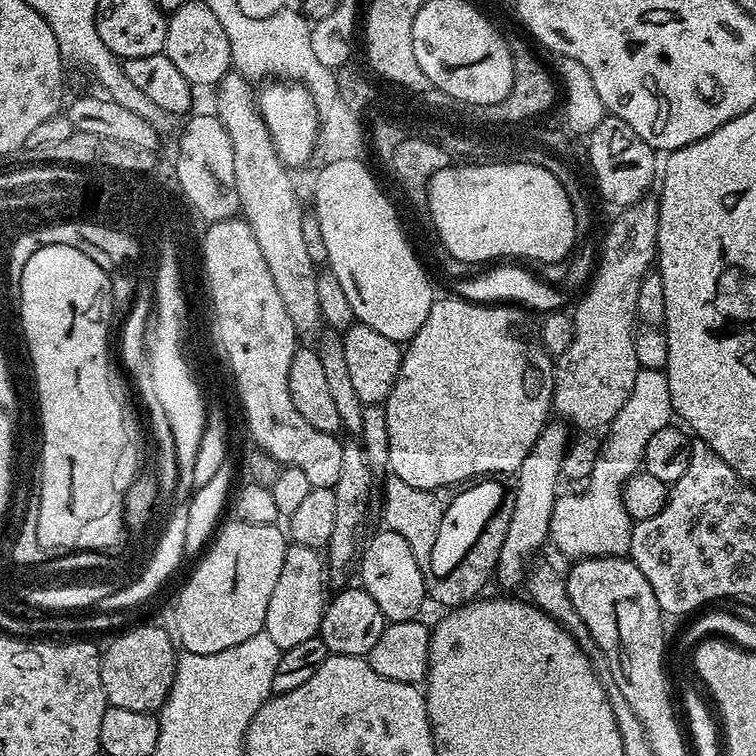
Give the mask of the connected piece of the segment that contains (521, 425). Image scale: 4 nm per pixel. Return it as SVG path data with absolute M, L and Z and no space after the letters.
M455 294L449 295L449 297L449 300L440 300L440 298L433 299L432 305L430 306L430 314L426 314L426 322L422 322L422 330L418 330L418 334L414 334L411 340L407 341L406 347L403 349L400 358L398 378L390 390L388 399L385 400L382 405L384 413L386 414L386 434L390 434L390 458L388 459L388 468L390 469L391 475L402 478L402 482L406 482L406 486L414 486L415 488L423 488L425 490L441 490L440 488L446 487L447 484L458 484L457 486L460 486L465 482L471 481L473 478L488 478L493 474L498 474L494 472L515 473L516 469L522 466L522 458L526 458L526 454L530 454L530 450L534 446L538 434L542 434L544 425L549 423L550 413L553 411L552 387L554 386L554 360L542 346L537 329L534 327L534 320L530 318L532 316L520 306L505 306L503 303L476 303L470 300L463 300Z

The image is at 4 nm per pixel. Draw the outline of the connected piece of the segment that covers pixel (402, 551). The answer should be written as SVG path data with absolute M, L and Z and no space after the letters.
M380 530L380 533L367 544L368 541L363 545L358 556L358 568L360 564L359 587L364 588L366 594L370 594L370 598L374 598L374 602L378 602L378 610L382 610L385 621L406 622L417 619L421 615L419 612L424 600L426 604L426 577L422 574L422 570L418 570L418 558L414 558L410 545L406 543L406 538L402 538L402 534Z

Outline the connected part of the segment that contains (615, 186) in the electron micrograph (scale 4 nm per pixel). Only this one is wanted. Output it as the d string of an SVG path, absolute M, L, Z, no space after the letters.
M608 114L587 137L588 164L592 167L592 176L596 179L596 188L600 196L617 209L628 208L649 195L648 187L653 187L658 176L657 153L622 118Z

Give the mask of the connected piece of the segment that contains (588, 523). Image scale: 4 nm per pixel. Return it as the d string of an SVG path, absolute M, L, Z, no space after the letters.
M641 367L638 378L634 378L630 398L626 398L622 410L618 410L611 424L607 425L608 437L603 438L599 445L599 456L586 481L588 489L577 496L561 495L554 506L548 534L562 555L572 556L571 559L577 561L589 556L622 556L627 553L634 521L624 505L624 484L641 467L650 434L669 427L673 420L667 375L658 369Z

